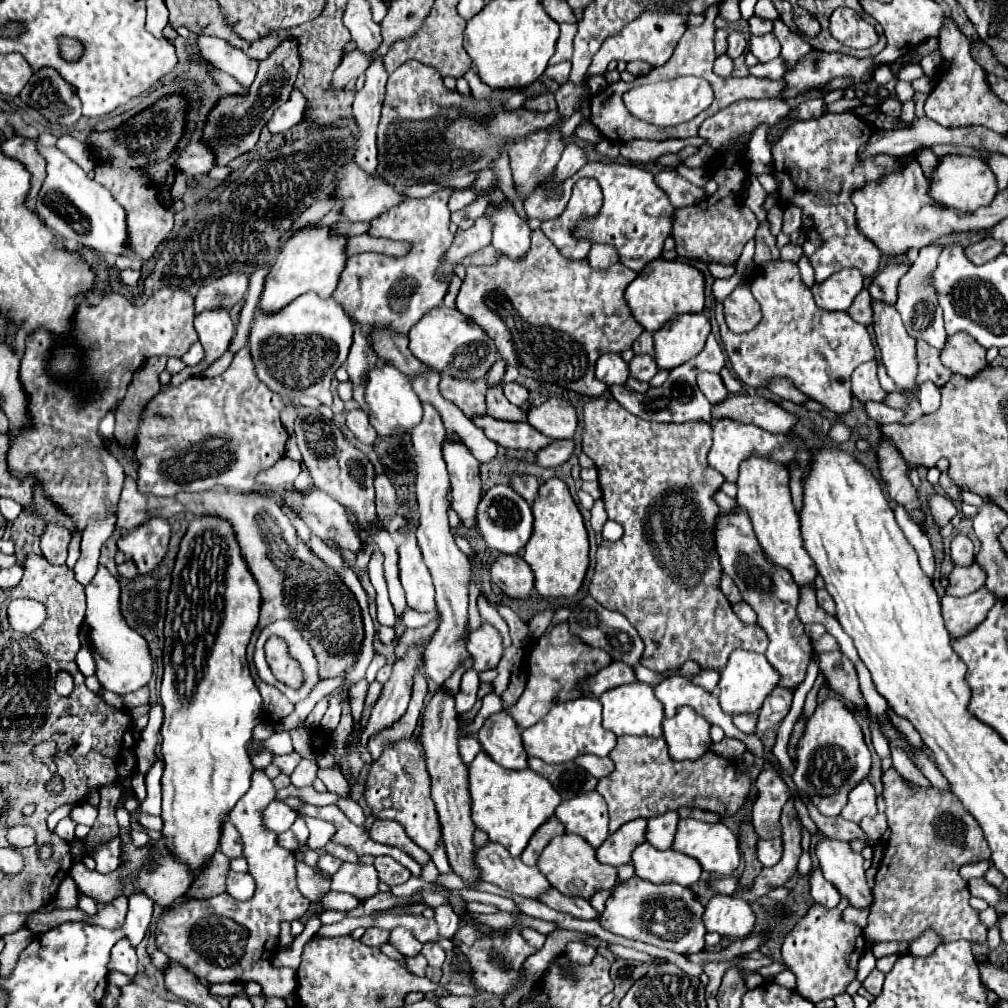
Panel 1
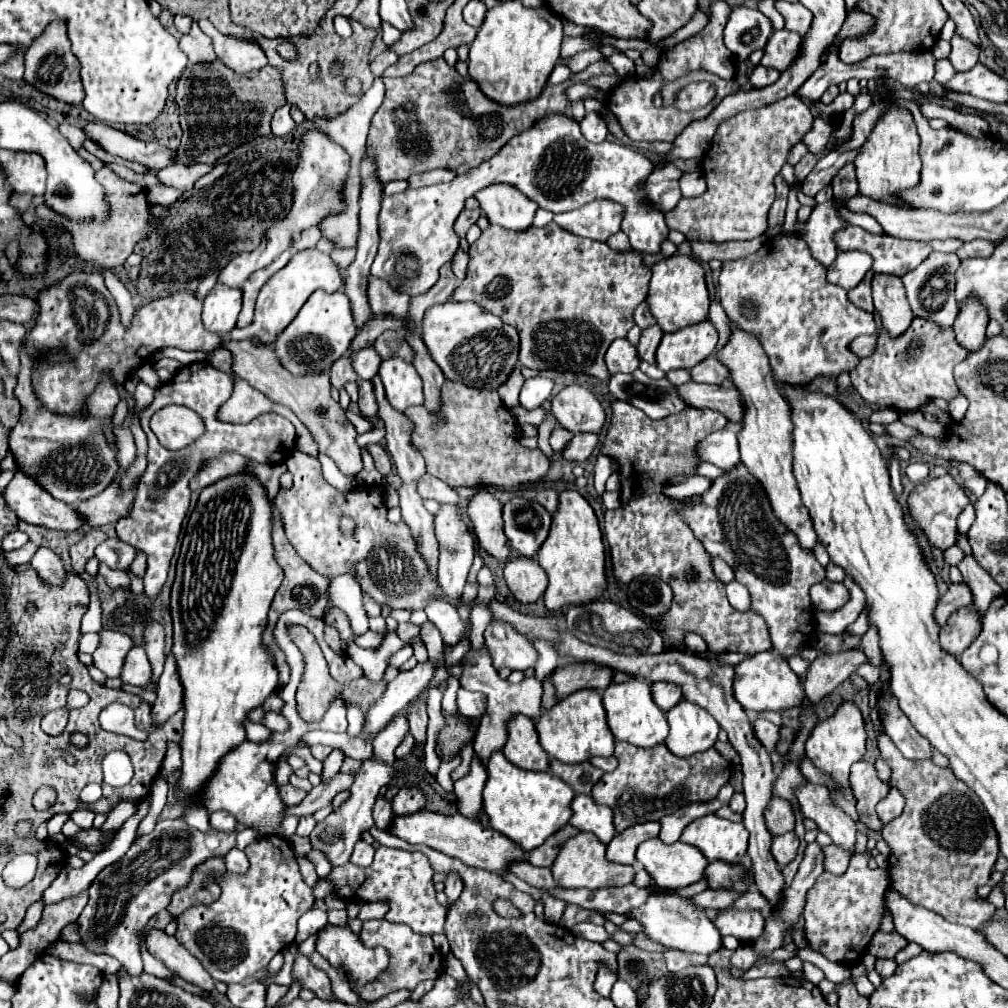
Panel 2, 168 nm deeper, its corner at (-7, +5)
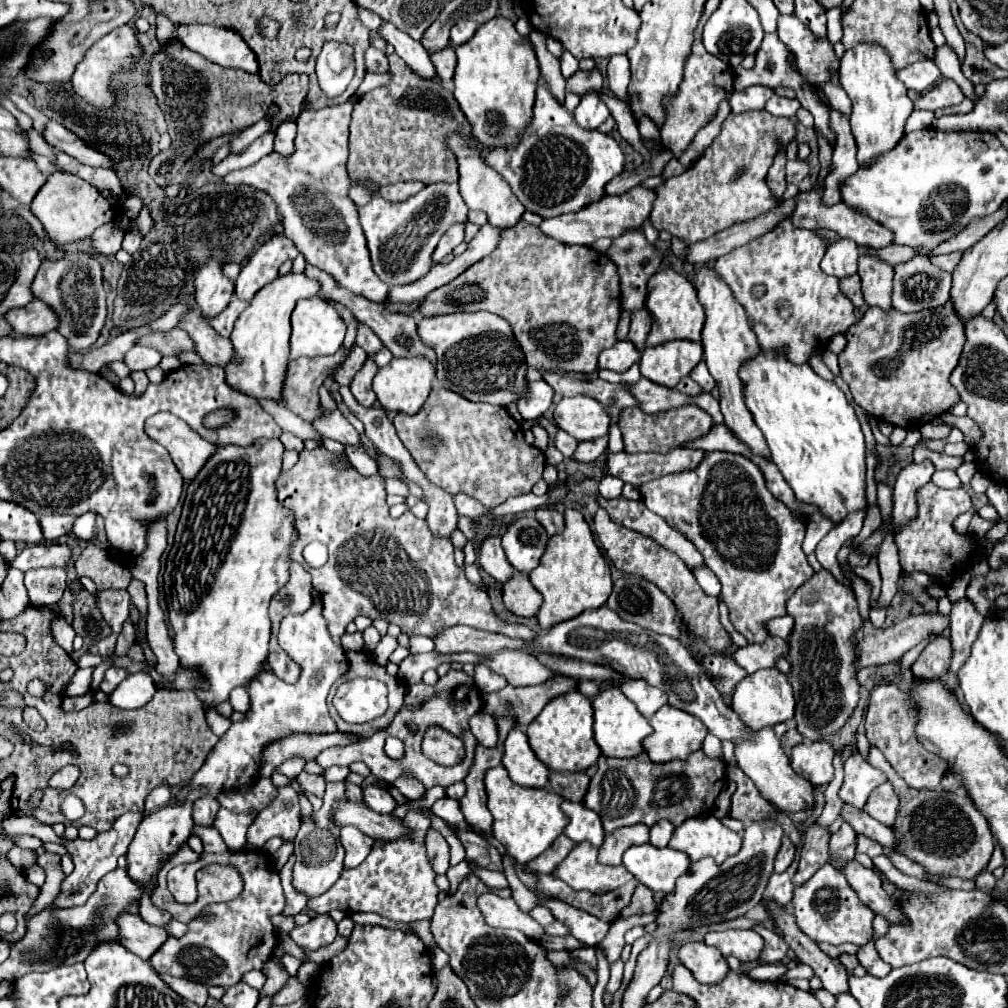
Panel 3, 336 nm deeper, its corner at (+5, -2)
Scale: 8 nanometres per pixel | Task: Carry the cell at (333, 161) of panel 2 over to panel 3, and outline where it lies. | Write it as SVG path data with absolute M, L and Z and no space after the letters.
M283 120L275 130L275 150L281 156L289 156L293 152L295 140L295 120Z

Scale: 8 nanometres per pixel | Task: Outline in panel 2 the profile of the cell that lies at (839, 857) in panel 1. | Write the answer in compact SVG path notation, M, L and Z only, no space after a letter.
M805 783L803 787L795 789L795 795L799 799L803 817L813 819L817 827L831 837L833 845L855 855L855 843L857 843L855 821L831 803L829 791L823 785Z

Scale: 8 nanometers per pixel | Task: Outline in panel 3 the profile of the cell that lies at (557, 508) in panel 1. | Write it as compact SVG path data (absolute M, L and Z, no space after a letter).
M577 510L565 512L565 530L549 538L545 556L541 558L541 564L529 574L529 578L531 584L543 594L543 606L537 614L539 626L543 630L549 630L559 622L571 620L589 608L603 606L613 586L609 564L601 548L595 544L589 524Z

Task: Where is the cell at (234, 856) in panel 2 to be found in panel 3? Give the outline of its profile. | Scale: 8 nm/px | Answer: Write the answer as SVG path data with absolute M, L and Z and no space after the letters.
M195 824L193 828L193 834L201 838L203 846L205 846L205 852L225 852L227 846L221 838L221 834L217 832L215 826L201 826L201 824Z

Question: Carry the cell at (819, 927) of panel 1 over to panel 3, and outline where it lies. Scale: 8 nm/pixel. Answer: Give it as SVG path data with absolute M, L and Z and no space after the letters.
M831 864L821 866L805 884L795 888L793 914L797 918L797 926L815 942L851 942L865 946L873 938L871 922L875 912L859 900L859 896L847 884L845 874Z

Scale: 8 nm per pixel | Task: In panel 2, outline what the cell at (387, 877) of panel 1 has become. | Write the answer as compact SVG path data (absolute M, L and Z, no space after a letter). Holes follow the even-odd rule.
M379 847L375 851L375 861L367 869L359 869L357 865L351 867L335 867L329 873L329 879L333 881L333 889L339 897L349 901L379 901L389 899L389 913L385 915L391 923L405 923L419 935L437 935L443 933L445 927L445 913L447 909L437 903L435 889L431 883L433 869L429 861L421 853L407 853L399 849ZM379 869L391 869L393 873L373 873Z

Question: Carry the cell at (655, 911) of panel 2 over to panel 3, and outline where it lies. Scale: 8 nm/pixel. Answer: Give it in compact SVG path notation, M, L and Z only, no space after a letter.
M703 942L685 944L679 950L679 960L701 984L719 984L729 972L729 964L723 954Z

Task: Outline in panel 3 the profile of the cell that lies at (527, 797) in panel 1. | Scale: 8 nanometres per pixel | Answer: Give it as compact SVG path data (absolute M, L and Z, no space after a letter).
M503 766L491 768L485 774L485 788L489 796L489 810L495 818L493 836L519 864L527 864L543 854L563 832L565 824L569 824L569 818L559 808L563 802L561 796L549 792L547 788L525 788L515 784Z

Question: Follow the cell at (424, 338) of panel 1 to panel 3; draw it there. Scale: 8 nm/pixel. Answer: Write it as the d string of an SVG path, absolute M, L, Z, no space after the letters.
M491 312L443 314L421 318L421 340L437 352L437 380L443 388L465 396L471 402L509 406L525 394L527 364L511 326Z

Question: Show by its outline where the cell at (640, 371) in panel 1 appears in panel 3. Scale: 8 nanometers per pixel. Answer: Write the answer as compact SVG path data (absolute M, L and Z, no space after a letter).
M641 308L637 312L631 314L631 330L629 330L629 340L633 340L633 344L643 350L645 348L645 338L651 330L651 316L647 308Z

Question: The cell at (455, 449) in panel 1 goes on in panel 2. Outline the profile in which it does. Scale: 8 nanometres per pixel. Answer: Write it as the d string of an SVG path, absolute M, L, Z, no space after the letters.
M477 485L475 495L469 497L467 515L473 523L479 547L483 547L495 559L505 561L509 557L509 547L503 533L501 503L487 493L485 485Z

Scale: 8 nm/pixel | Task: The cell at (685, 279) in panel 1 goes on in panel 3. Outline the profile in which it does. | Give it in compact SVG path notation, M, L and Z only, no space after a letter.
M661 270L661 272L653 274L647 284L645 308L653 316L653 328L647 336L647 346L659 346L669 340L701 342L705 312L697 300L697 292L695 292L693 284L685 276L677 274L675 270Z

